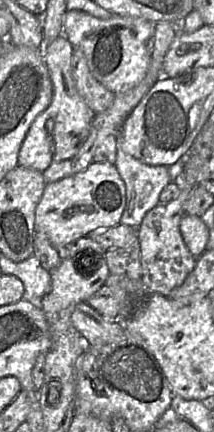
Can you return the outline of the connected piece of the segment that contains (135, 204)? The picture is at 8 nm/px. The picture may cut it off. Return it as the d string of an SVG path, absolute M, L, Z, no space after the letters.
M119 132L114 165L126 187L126 206L122 213L120 224L138 228L145 214L160 203L159 195L163 188L171 181L179 180L183 171L183 158L181 157L169 167L147 165L122 150Z

